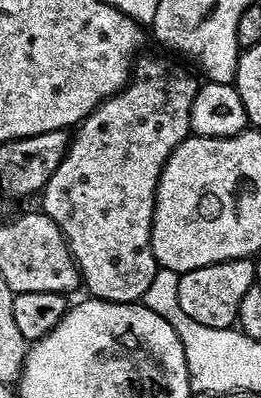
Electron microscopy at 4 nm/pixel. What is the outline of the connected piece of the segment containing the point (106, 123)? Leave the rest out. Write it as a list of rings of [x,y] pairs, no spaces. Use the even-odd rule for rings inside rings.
[[[146,55],[135,59],[130,83],[93,108],[73,129],[70,145],[60,166],[56,166],[52,178],[48,178],[46,187],[40,193],[41,211],[52,218],[62,231],[62,237],[74,255],[81,283],[84,288],[86,284],[90,291],[87,293],[95,300],[117,304],[141,301],[144,290],[148,290],[152,278],[156,278],[158,273],[158,263],[152,254],[156,186],[172,150],[176,150],[176,146],[191,135],[192,102],[200,87],[199,77],[189,67],[181,68],[170,60]]]

